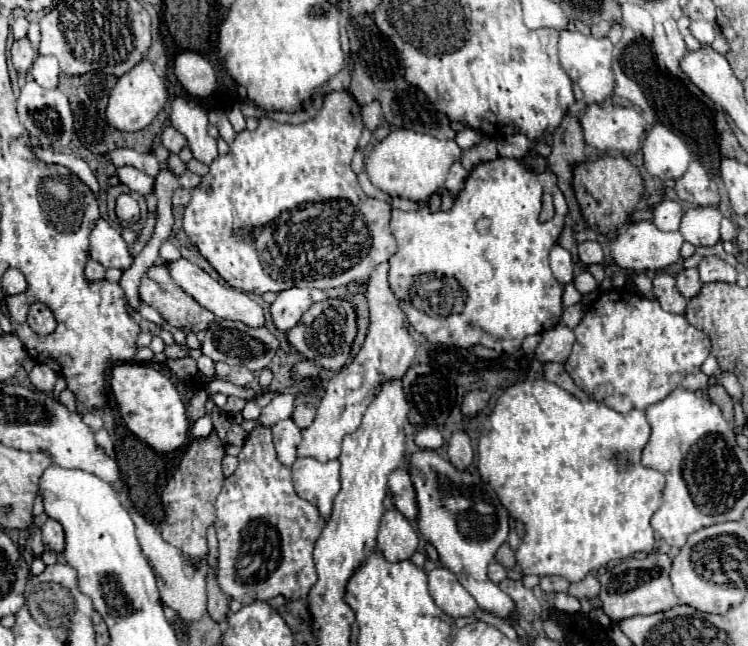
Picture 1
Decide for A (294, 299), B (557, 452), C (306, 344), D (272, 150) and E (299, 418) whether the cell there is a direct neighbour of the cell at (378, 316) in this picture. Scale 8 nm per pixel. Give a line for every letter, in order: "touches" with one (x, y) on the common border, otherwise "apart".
A: apart
B: apart
C: touches (340, 368)
D: touches (373, 269)
E: touches (313, 417)

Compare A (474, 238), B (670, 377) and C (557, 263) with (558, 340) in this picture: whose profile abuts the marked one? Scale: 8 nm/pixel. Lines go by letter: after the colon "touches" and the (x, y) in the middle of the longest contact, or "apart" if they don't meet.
A: touches (549, 328)
B: touches (571, 345)
C: apart

